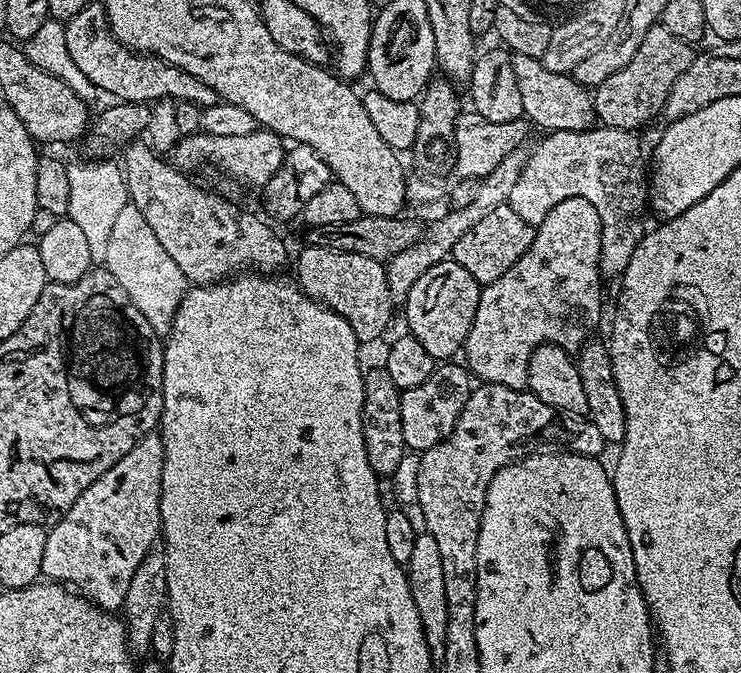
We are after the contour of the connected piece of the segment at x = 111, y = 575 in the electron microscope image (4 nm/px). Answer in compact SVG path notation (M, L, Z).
M159 435L143 436L117 464L110 466L102 478L98 478L70 506L65 516L60 517L47 529L46 550L42 554L42 573L49 581L71 586L79 595L92 601L105 612L115 613L123 609L126 590L130 590L130 578L146 554L153 551L160 536L160 495L162 494L162 466L164 446Z

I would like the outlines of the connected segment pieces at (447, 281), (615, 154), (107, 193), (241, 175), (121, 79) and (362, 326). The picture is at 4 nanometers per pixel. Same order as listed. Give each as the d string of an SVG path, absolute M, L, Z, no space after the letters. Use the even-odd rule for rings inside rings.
M451 258L430 266L430 270L410 286L408 299L402 304L404 316L408 319L407 331L422 342L426 354L430 354L433 360L451 361L455 357L452 355L463 349L470 326L474 326L474 314L478 314L481 287L474 274L468 273Z
M593 126L586 132L549 132L544 141L529 151L528 161L514 182L514 190L510 190L508 205L526 222L538 226L558 206L558 202L566 202L566 198L586 198L594 210L598 210L598 218L602 218L602 250L600 251L601 277L619 278L623 276L626 266L630 266L630 258L634 258L634 250L642 242L646 225L644 212L649 211L648 189L650 187L650 168L646 163L646 148L640 145L635 131L626 128L606 128Z
M85 158L81 164L68 164L70 174L70 206L67 219L74 221L83 231L90 245L93 261L104 262L107 258L107 243L110 241L110 230L118 213L130 203L128 183L119 163L111 164L108 158Z
M202 130L194 136L183 137L174 149L175 163L181 169L196 168L199 164L213 164L221 168L228 176L236 180L245 180L248 184L263 186L284 165L286 155L285 141L276 132L257 130L250 134L238 134L227 138L218 138Z
M90 2L82 10L78 10L64 24L66 46L70 49L70 58L74 58L78 70L94 82L101 92L109 92L116 96L117 101L148 104L162 99L173 102L186 100L199 108L209 108L218 103L218 97L206 82L194 78L194 74L186 74L178 70L178 66L168 64L157 56L133 54L124 45L116 41L116 35L108 27L108 16L104 5L100 2Z
M304 246L300 257L295 257L296 276L304 295L317 300L324 307L334 310L354 330L357 340L376 340L388 328L392 320L392 287L388 285L385 265L362 254L350 254L342 250Z

